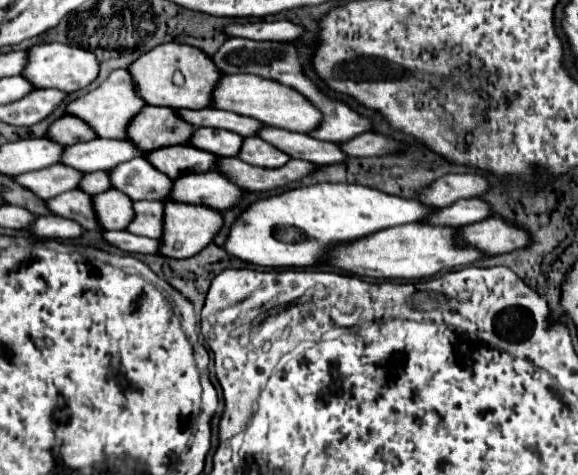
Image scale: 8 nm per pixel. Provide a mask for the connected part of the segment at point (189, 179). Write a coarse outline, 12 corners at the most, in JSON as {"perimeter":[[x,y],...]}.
{"perimeter":[[218,170],[174,180],[172,200],[234,208],[246,190]]}

